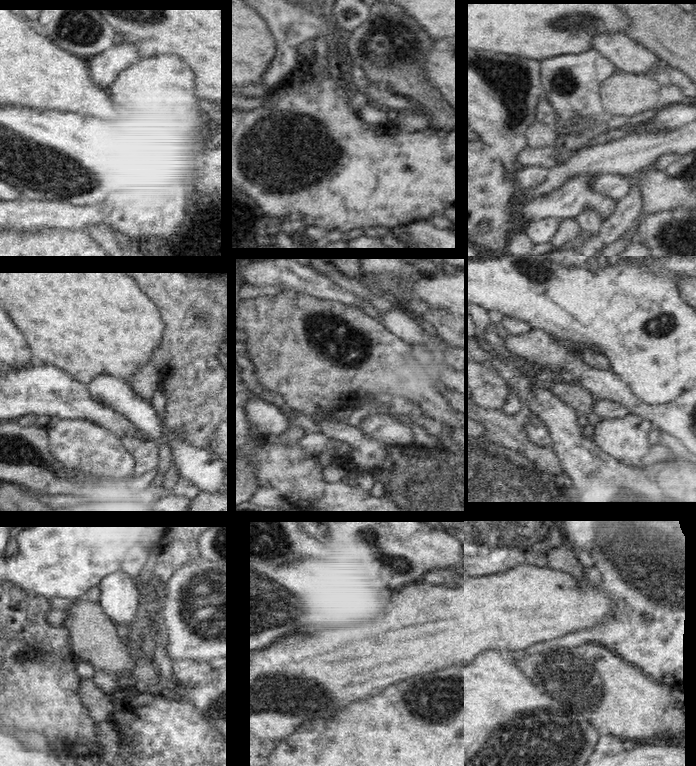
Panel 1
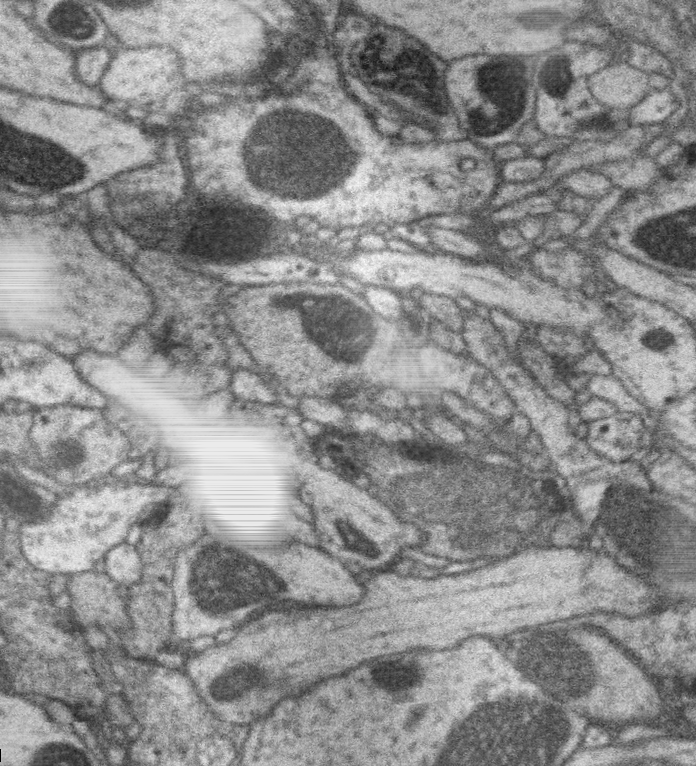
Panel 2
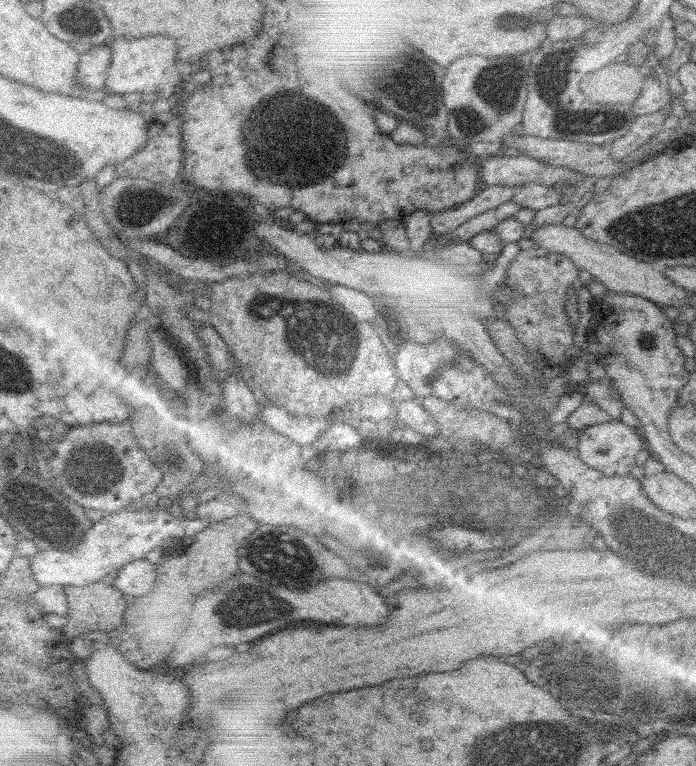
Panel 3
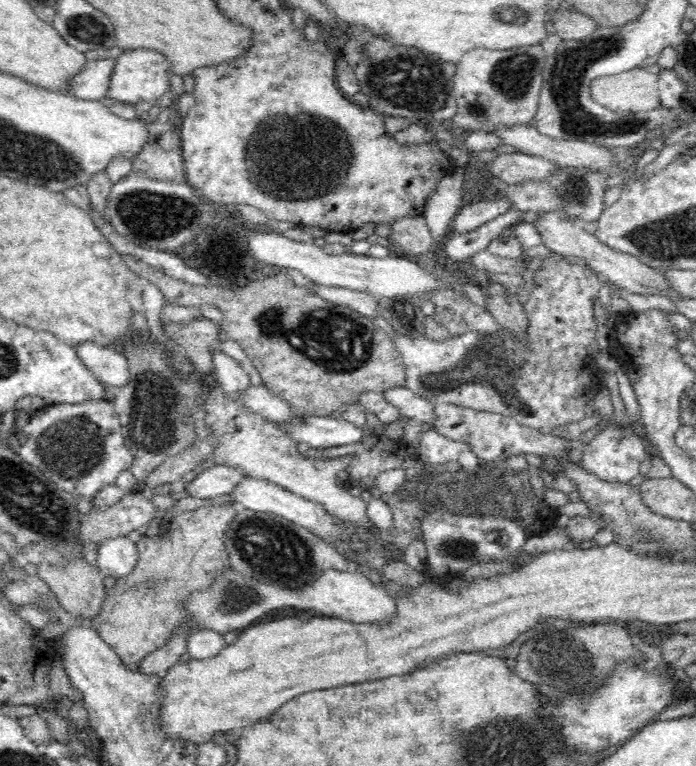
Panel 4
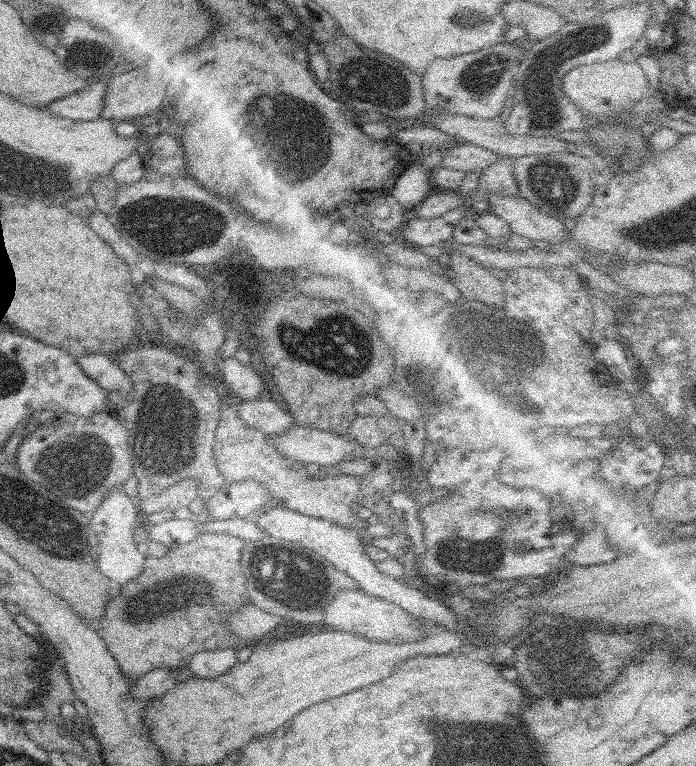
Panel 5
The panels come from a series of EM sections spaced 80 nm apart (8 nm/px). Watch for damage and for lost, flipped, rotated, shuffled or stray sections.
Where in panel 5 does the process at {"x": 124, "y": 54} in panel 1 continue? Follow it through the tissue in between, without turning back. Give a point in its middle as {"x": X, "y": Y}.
{"x": 87, "y": 104}

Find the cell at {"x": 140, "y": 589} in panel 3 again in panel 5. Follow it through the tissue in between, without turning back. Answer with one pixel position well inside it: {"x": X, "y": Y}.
{"x": 119, "y": 561}

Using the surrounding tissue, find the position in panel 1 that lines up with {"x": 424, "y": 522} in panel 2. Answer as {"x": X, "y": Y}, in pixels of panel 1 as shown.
{"x": 447, "y": 528}

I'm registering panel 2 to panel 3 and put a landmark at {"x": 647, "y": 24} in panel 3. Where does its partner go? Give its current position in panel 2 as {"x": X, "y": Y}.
{"x": 653, "y": 24}

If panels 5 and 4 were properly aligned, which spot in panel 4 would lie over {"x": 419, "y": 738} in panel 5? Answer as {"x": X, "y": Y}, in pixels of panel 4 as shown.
{"x": 426, "y": 741}

